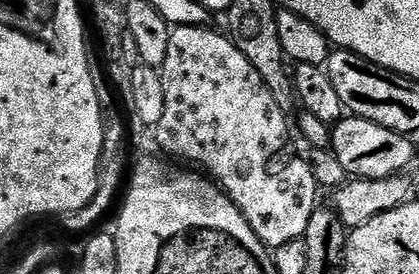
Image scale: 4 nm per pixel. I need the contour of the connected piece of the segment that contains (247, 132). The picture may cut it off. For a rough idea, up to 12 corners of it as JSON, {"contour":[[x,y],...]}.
{"contour":[[178,25],[155,126],[269,250],[318,207],[231,36]]}

